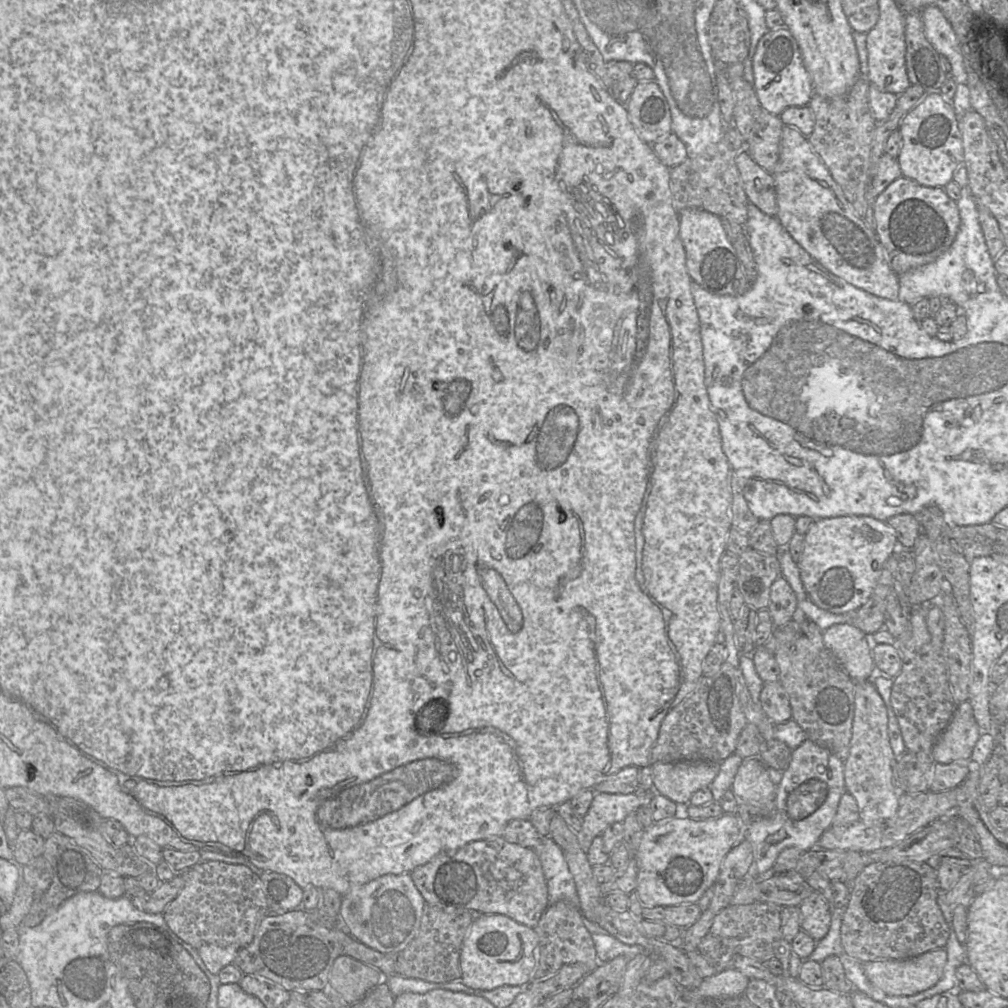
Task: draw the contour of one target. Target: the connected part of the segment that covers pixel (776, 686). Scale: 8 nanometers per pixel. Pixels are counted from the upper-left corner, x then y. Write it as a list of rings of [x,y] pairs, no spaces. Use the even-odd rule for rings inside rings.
[[[766,682],[760,693],[760,708],[775,724],[792,720],[789,696],[779,682]]]

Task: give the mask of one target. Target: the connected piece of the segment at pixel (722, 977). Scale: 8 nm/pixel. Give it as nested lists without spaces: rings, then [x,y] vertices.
[[[727,968],[703,978],[698,987],[689,989],[689,997],[721,998],[744,994],[750,978],[737,969]]]

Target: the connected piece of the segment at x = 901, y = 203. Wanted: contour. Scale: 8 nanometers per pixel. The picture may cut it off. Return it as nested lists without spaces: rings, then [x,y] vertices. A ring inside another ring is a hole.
[[[900,177],[874,201],[874,232],[883,246],[890,268],[901,275],[932,263],[951,247],[960,227],[957,204],[942,188],[931,188]]]

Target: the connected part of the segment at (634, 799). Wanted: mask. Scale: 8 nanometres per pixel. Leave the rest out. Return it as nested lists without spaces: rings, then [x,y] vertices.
[[[595,793],[591,802],[589,810],[582,818],[582,828],[577,834],[579,846],[587,852],[591,843],[596,837],[601,836],[603,831],[614,823],[623,823],[626,817],[635,813],[635,811],[642,807],[648,806],[652,796],[649,793],[636,795],[632,794],[608,794],[608,793]]]

